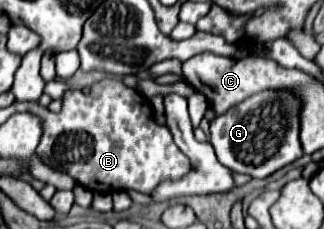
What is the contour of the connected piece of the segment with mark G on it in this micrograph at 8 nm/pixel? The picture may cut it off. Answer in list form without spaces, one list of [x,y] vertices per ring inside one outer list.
[[[266,91],[248,97],[222,117],[210,123],[210,143],[222,165],[236,173],[246,173],[256,179],[266,179],[274,171],[300,159],[302,147],[298,141],[298,109],[300,101],[286,91]]]

